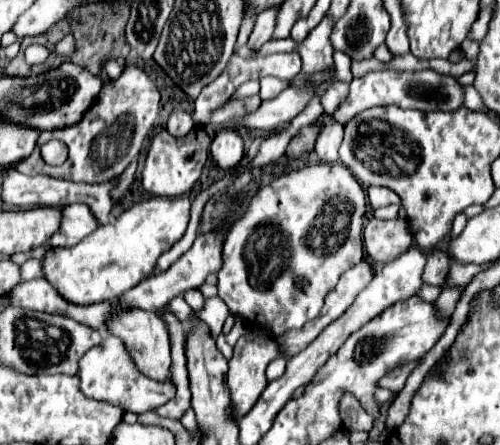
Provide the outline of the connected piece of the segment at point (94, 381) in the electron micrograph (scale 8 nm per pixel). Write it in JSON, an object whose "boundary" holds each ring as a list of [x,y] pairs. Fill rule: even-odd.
{"boundary":[[[105,335],[99,345],[91,347],[81,357],[77,377],[79,377],[79,389],[83,391],[85,397],[113,403],[115,407],[121,407],[123,411],[131,411],[131,413],[137,413],[137,415],[165,405],[175,395],[173,383],[157,383],[157,381],[145,377],[137,369],[135,361],[129,355],[123,341],[115,335]]]}

